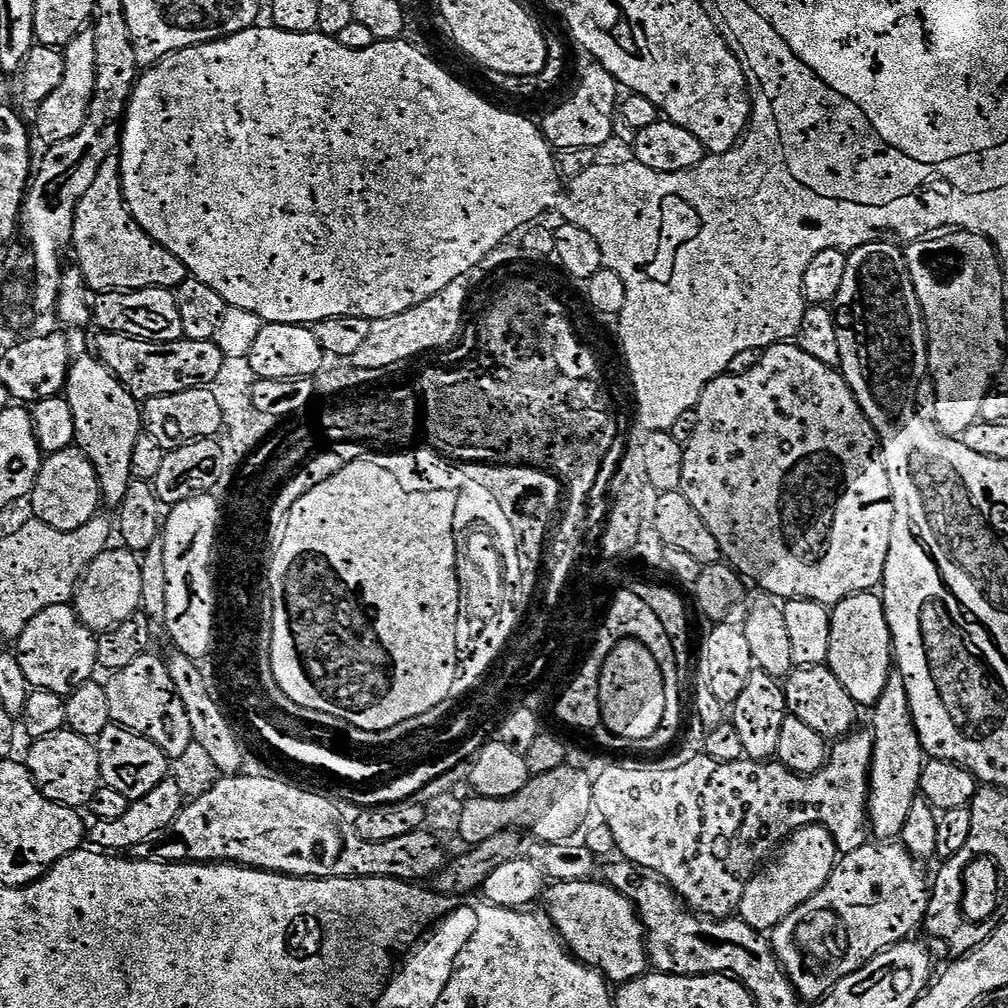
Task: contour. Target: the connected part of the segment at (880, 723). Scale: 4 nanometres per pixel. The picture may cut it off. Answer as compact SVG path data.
M903 679L888 681L882 698L871 709L872 770L868 773L868 823L877 841L892 842L906 826L910 806L918 798L926 753L920 745Z

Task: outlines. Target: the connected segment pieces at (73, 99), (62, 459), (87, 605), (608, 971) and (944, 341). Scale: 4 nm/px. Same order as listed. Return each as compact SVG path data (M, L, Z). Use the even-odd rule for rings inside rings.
M85 30L78 33L67 46L63 49L64 69L62 70L62 82L58 82L55 88L45 100L39 101L36 112L36 128L34 124L34 132L45 140L45 145L51 146L58 142L66 142L66 138L74 138L74 134L78 134L78 130L82 130L82 126L88 121L88 111L90 110L90 102L94 94L94 82L96 81L96 63L94 62L94 34L91 30Z
M75 447L53 452L40 465L36 484L30 497L31 515L54 530L73 532L96 517L102 508L100 476L90 458Z
M112 546L88 564L76 590L74 607L80 621L90 631L97 634L109 632L141 611L144 594L140 561L137 553L123 546Z
M595 879L579 880L578 882L556 882L545 891L542 904L548 907L549 917L547 916L547 919L550 921L551 927L556 929L569 953L581 964L587 964L588 967L596 969L613 985L619 986L628 980L643 976L649 971L650 961L644 927L640 924L636 907L608 884L597 882Z
M964 231L964 274L960 276L960 268L956 268L958 272L952 274L952 286L948 288L938 288L938 298L918 298L921 308L924 309L924 326L928 338L928 367L927 371L932 372L932 384L936 387L936 416L934 415L934 423L937 428L946 436L959 437L966 430L966 426L975 424L980 419L980 411L982 410L982 398L986 398L989 388L992 387L996 373L1000 371L1001 364L1005 363L1004 356L1004 285L1006 279L1003 276L1000 259L997 256L995 246L985 237L977 233Z

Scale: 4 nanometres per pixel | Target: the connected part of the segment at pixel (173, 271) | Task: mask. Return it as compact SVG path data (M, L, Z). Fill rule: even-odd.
M116 154L108 156L106 162L98 166L98 174L94 174L90 190L86 190L78 202L71 247L76 248L75 263L84 280L96 294L133 292L139 288L174 290L190 276L188 267L177 256L170 254L170 250L154 242L130 214L128 203L124 201L120 157Z

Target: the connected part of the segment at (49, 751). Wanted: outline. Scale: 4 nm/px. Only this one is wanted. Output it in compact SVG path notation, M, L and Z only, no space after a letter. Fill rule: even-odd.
M65 730L44 736L41 740L32 740L30 746L26 767L45 798L77 810L83 809L83 804L84 807L91 805L102 781L96 745L89 737Z

